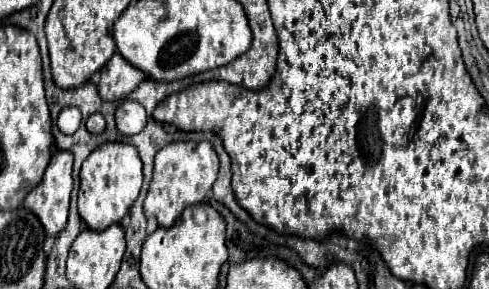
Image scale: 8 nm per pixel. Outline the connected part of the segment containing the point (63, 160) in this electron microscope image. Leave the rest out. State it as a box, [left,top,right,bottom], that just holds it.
[23,152,73,236]

